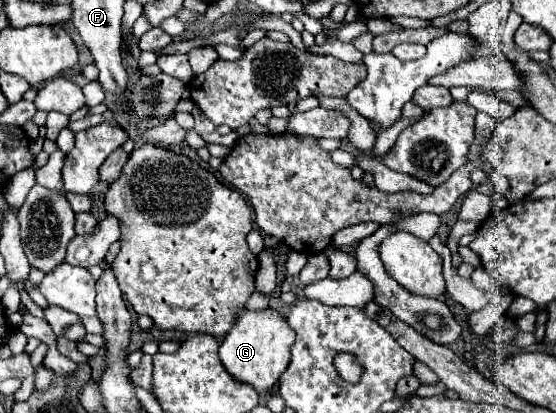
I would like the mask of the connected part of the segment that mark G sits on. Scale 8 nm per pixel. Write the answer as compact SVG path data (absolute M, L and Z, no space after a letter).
M243 309L243 313L239 313L237 323L225 335L219 347L219 359L225 371L235 381L251 385L259 395L269 395L271 389L277 385L279 375L289 365L289 349L293 341L295 333L291 333L291 327L275 309L265 309L265 311Z

